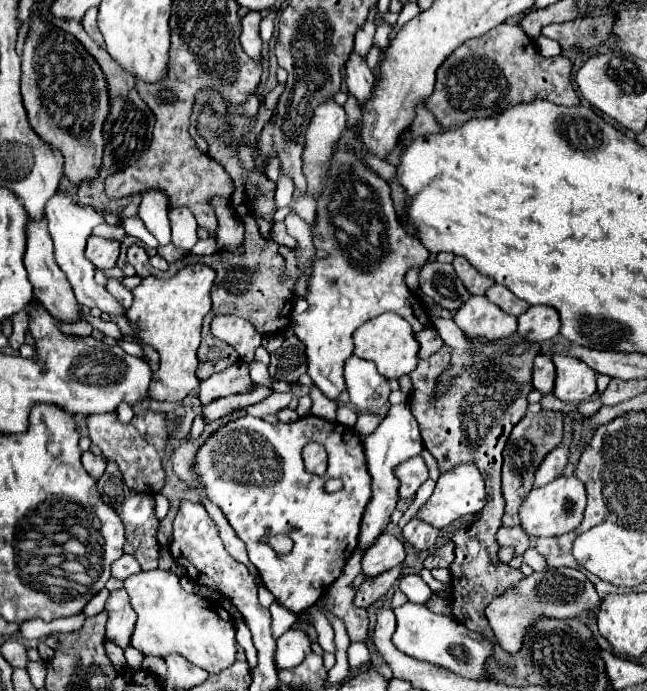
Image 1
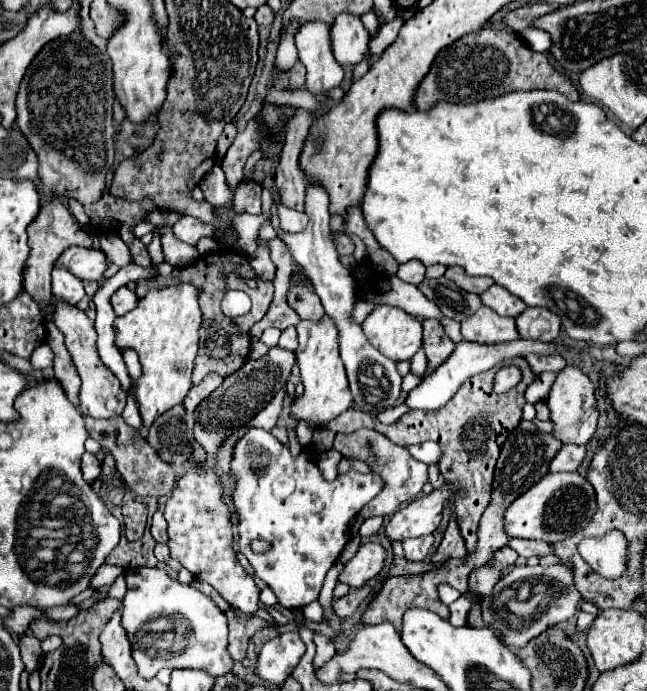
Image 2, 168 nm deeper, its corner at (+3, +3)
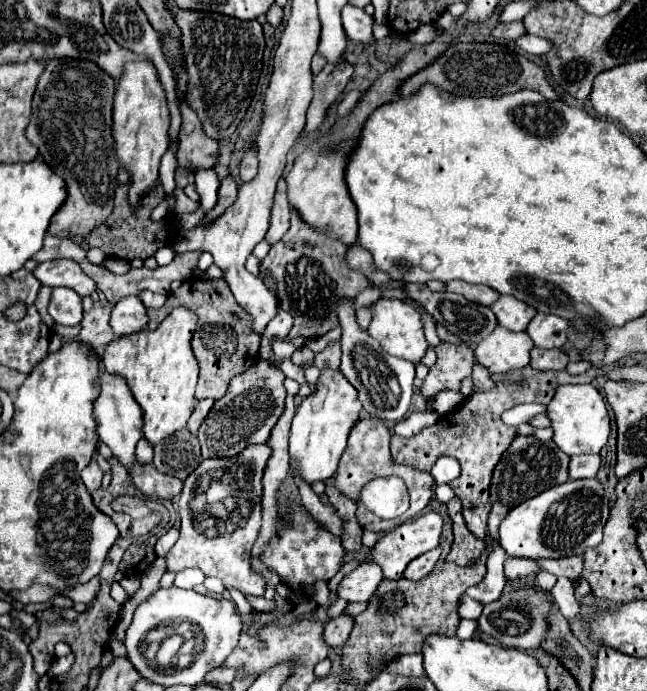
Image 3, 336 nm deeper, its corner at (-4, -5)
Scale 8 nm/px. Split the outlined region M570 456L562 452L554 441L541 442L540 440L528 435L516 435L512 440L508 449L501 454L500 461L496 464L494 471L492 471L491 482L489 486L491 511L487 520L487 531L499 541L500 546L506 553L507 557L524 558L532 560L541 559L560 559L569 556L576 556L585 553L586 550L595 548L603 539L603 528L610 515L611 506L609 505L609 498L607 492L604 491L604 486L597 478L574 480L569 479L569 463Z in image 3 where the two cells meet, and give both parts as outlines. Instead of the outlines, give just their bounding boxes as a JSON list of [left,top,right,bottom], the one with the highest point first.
[[487,435,571,539],[497,478,610,560]]

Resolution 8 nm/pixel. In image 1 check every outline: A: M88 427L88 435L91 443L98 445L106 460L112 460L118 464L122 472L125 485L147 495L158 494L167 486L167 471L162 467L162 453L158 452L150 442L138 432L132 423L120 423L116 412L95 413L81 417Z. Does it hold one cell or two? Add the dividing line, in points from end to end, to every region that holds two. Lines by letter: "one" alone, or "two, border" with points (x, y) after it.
A: one

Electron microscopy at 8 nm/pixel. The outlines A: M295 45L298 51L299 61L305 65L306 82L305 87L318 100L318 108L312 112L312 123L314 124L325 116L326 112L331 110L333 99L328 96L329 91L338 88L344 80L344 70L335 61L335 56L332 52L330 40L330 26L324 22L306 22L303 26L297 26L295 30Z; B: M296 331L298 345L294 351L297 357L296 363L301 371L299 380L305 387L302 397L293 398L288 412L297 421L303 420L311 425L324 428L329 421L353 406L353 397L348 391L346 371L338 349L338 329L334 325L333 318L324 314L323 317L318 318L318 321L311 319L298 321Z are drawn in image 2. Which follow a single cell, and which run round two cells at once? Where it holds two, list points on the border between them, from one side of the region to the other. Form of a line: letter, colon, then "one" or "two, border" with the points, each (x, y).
A: one
B: one

